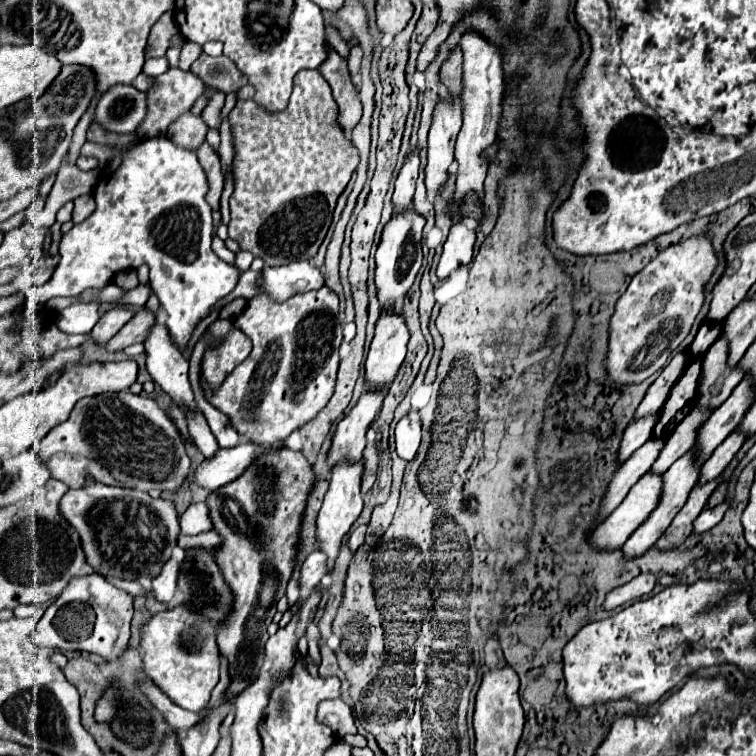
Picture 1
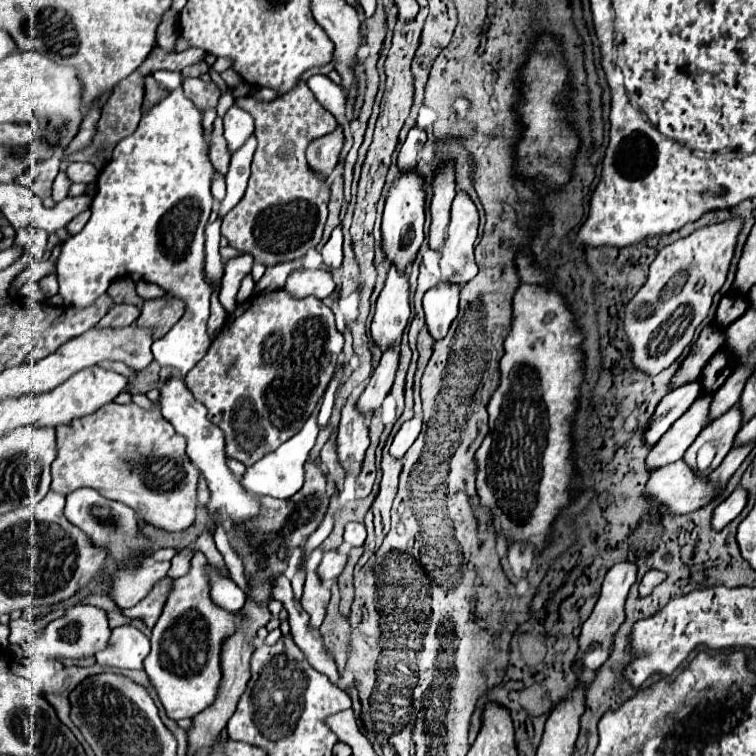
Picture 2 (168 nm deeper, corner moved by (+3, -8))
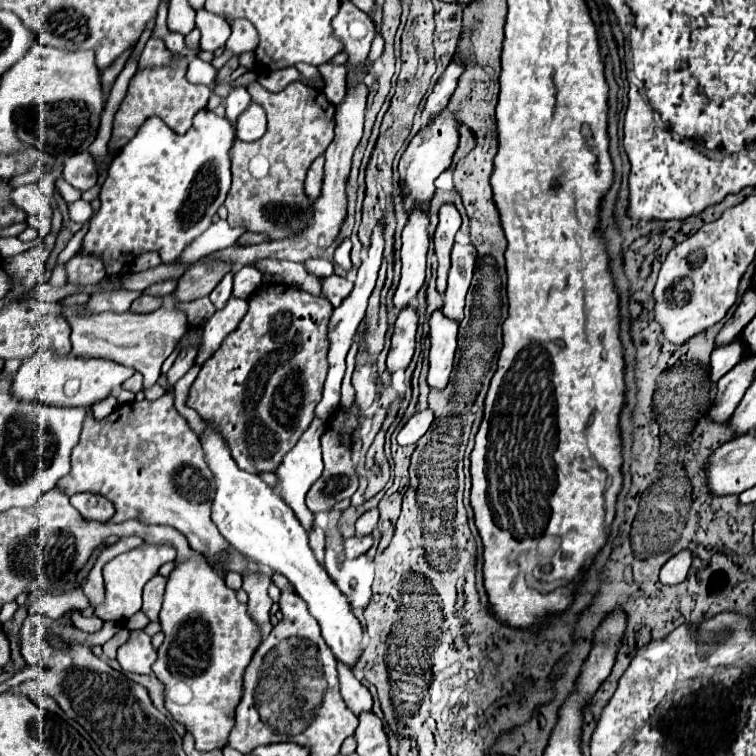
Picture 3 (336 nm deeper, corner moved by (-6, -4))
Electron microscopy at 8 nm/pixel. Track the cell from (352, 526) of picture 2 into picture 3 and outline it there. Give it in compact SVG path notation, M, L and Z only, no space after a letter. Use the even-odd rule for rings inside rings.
M372 508L372 510L368 510L368 512L364 512L360 518L358 518L358 522L356 522L356 534L358 536L364 536L364 534L372 534L372 530L374 530L374 526L376 526L376 522L378 522L378 508Z

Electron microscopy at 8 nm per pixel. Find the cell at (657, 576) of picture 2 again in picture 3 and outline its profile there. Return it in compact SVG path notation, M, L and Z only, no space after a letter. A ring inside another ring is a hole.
M690 550L678 552L676 556L672 556L672 558L662 566L660 582L662 582L662 584L668 584L668 586L684 582L690 564L692 564L692 552L690 552Z

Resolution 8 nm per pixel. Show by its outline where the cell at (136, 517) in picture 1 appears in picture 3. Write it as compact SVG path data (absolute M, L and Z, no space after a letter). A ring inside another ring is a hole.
M76 494L70 498L70 504L86 518L94 522L108 522L114 514L114 504L106 500L106 496L98 494Z

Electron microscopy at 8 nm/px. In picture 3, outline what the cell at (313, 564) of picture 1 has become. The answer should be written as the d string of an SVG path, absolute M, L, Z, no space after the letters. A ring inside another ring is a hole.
M370 534L368 536L352 536L352 538L344 540L344 554L346 554L346 558L356 558L356 556L368 552L372 544L374 544L374 538Z

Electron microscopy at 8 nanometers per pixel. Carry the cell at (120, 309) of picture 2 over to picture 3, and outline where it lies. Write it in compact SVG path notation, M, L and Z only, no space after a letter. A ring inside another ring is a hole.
M142 294L138 300L132 302L130 310L132 310L132 312L138 312L138 314L146 314L146 312L154 312L158 306L162 306L162 298L160 298L160 296Z

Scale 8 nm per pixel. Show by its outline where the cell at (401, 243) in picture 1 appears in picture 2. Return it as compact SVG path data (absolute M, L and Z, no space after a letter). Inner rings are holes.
M417 170L409 174L401 174L399 182L389 190L389 196L385 202L383 224L381 224L381 248L385 252L385 260L395 268L401 268L401 272L405 272L413 264L425 240L425 234L423 234L425 190L421 184L423 184L423 178L417 174Z

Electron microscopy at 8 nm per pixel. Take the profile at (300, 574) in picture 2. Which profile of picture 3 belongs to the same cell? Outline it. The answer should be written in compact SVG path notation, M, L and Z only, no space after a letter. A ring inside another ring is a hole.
M314 420L310 424L310 428L302 434L302 438L298 440L298 444L284 456L280 468L276 470L276 476L278 476L278 486L276 490L280 492L280 496L286 500L286 504L294 510L294 514L298 516L300 524L310 530L312 526L312 520L314 520L314 514L306 508L304 504L304 496L306 492L310 490L310 486L320 478L322 474L322 454L320 454L320 436L324 432L324 420Z

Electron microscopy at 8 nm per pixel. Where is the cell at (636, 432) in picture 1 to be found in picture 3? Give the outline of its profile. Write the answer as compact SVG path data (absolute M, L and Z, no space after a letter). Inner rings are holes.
M734 338L730 344L716 346L712 352L712 360L710 360L712 380L718 382L720 376L730 372L744 358L744 352L746 352L746 344L740 338Z

